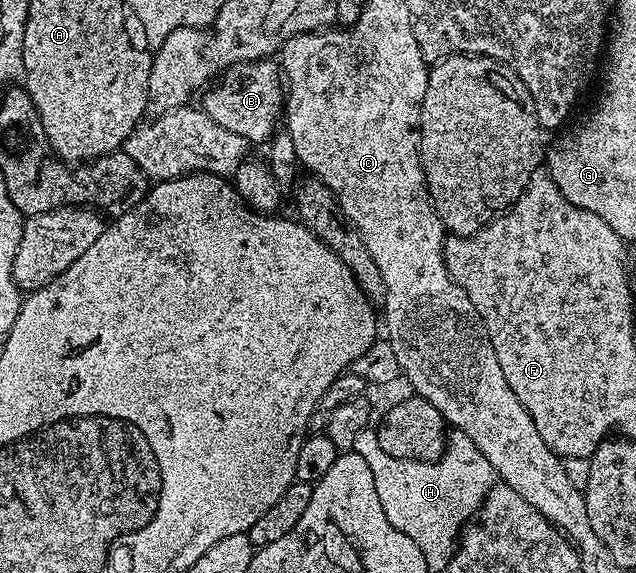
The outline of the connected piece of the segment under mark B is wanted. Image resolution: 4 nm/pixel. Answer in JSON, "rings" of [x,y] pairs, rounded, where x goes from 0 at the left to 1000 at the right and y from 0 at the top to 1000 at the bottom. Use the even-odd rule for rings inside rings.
{"rings":[[[431,103],[393,105],[363,112],[318,162],[316,187],[354,227],[379,234],[396,253],[420,248],[442,216],[448,195],[448,147],[442,138],[442,119]]]}

